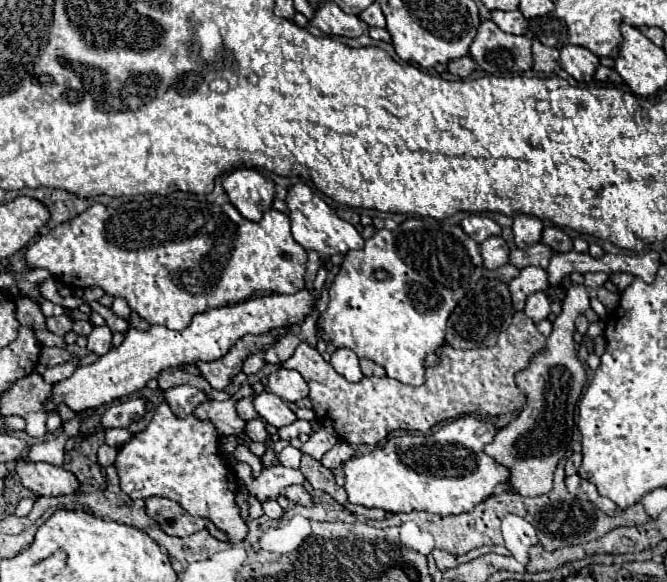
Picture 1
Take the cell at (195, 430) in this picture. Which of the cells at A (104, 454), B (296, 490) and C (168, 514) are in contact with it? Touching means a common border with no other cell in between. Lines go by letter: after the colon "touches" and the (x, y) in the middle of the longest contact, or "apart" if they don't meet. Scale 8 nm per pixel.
A: touches (116, 457)
B: apart
C: touches (179, 505)

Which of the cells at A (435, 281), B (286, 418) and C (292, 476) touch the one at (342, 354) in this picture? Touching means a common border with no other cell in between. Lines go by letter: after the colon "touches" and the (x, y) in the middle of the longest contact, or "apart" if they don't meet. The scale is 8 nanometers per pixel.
A: touches (349, 349)
B: apart
C: apart

